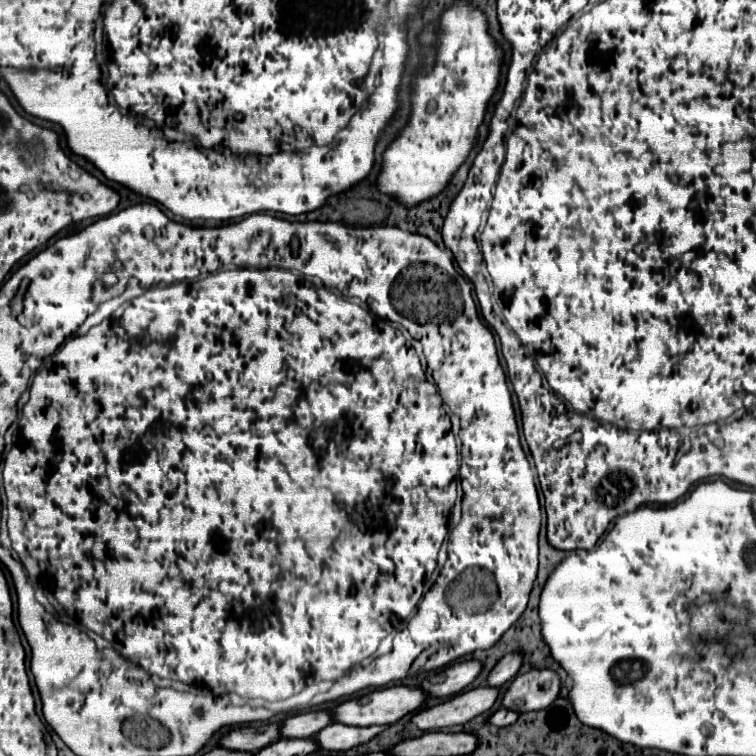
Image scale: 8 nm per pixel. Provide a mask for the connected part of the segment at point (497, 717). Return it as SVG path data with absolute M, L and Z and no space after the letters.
M500 708L496 714L490 716L490 724L494 726L510 726L518 720L520 712L512 712L512 710L506 710L506 708Z

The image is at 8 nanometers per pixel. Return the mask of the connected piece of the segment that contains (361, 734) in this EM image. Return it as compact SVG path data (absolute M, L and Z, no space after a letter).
M334 722L322 732L316 734L316 740L322 750L350 750L352 746L370 742L374 736L378 736L388 726L348 726Z

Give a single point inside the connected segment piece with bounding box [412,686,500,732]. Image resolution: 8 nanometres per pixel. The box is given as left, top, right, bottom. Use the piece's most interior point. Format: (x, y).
(467, 705)

